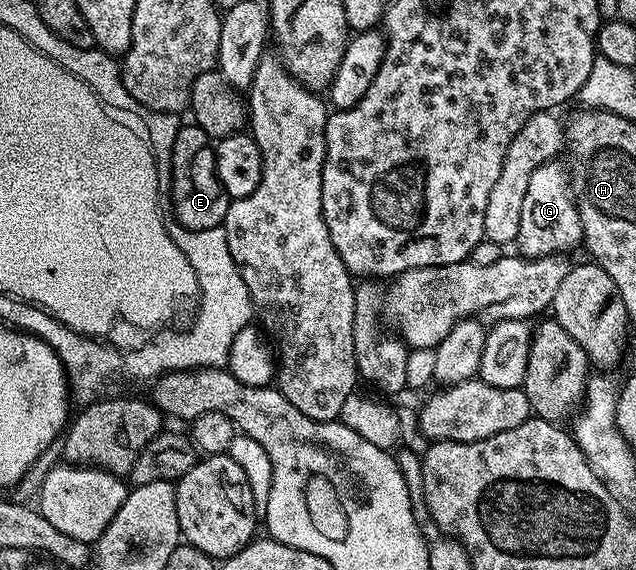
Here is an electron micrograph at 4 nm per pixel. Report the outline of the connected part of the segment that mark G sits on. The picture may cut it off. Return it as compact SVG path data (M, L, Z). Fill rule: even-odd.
M561 161L546 162L528 180L528 192L520 211L517 253L524 258L544 258L547 254L565 255L583 241L580 212L574 203L574 188L569 169Z

